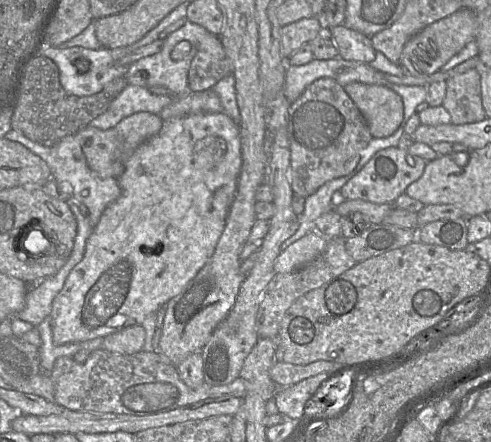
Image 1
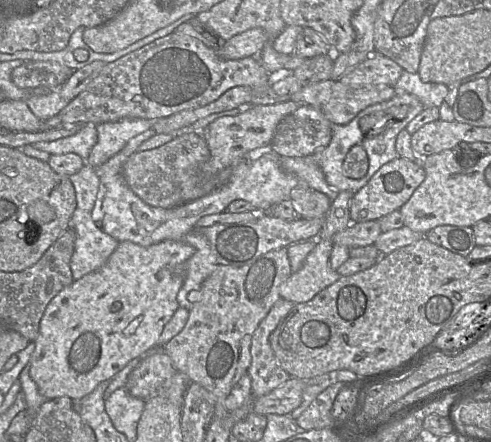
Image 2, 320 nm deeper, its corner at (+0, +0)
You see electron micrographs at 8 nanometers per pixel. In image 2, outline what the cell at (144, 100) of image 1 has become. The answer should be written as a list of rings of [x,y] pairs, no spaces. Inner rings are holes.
[[[124,118],[97,124],[98,140],[89,154],[88,165],[96,168],[104,164],[120,152],[131,138],[151,128],[153,121],[155,120]]]

